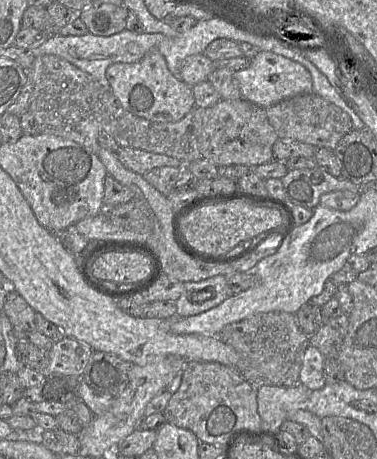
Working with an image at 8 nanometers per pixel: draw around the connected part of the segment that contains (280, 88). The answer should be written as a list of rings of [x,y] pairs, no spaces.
[[[260,51],[249,60],[245,69],[234,72],[242,98],[262,108],[268,108],[297,95],[313,93],[313,81],[309,71],[300,63],[270,51]]]

